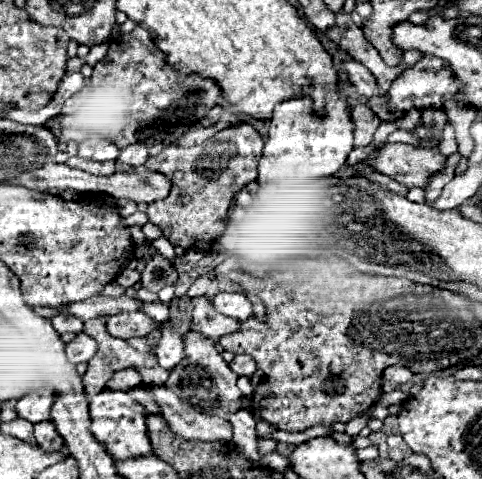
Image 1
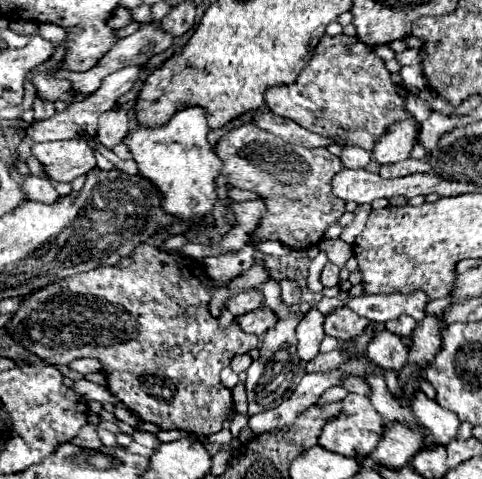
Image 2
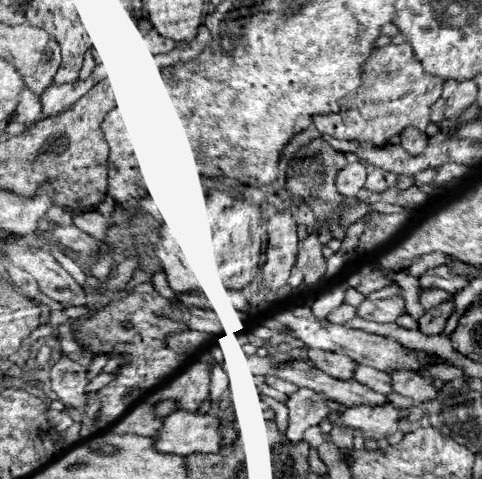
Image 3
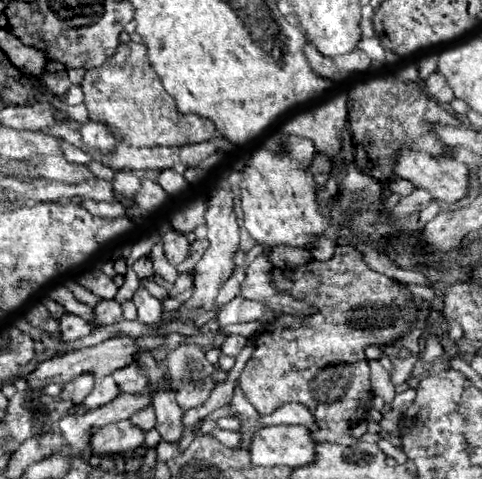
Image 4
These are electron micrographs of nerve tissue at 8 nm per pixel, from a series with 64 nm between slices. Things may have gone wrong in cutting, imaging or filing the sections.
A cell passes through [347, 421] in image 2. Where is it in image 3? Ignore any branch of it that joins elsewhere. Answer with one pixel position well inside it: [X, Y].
[378, 381]

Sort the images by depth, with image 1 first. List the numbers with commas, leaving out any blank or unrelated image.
1, 2, 4, 3

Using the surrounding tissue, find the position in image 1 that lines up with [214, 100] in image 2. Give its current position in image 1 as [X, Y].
[270, 100]

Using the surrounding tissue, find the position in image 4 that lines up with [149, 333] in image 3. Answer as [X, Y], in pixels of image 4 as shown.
[342, 302]

